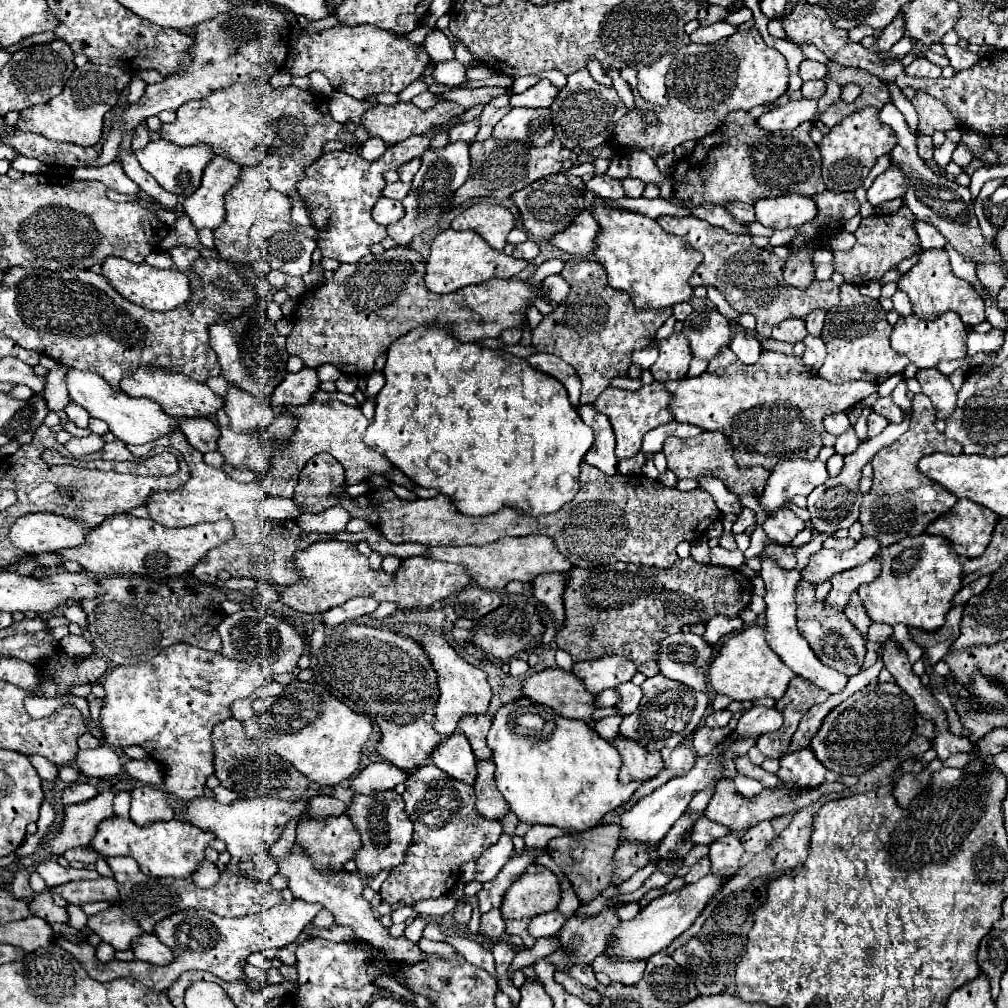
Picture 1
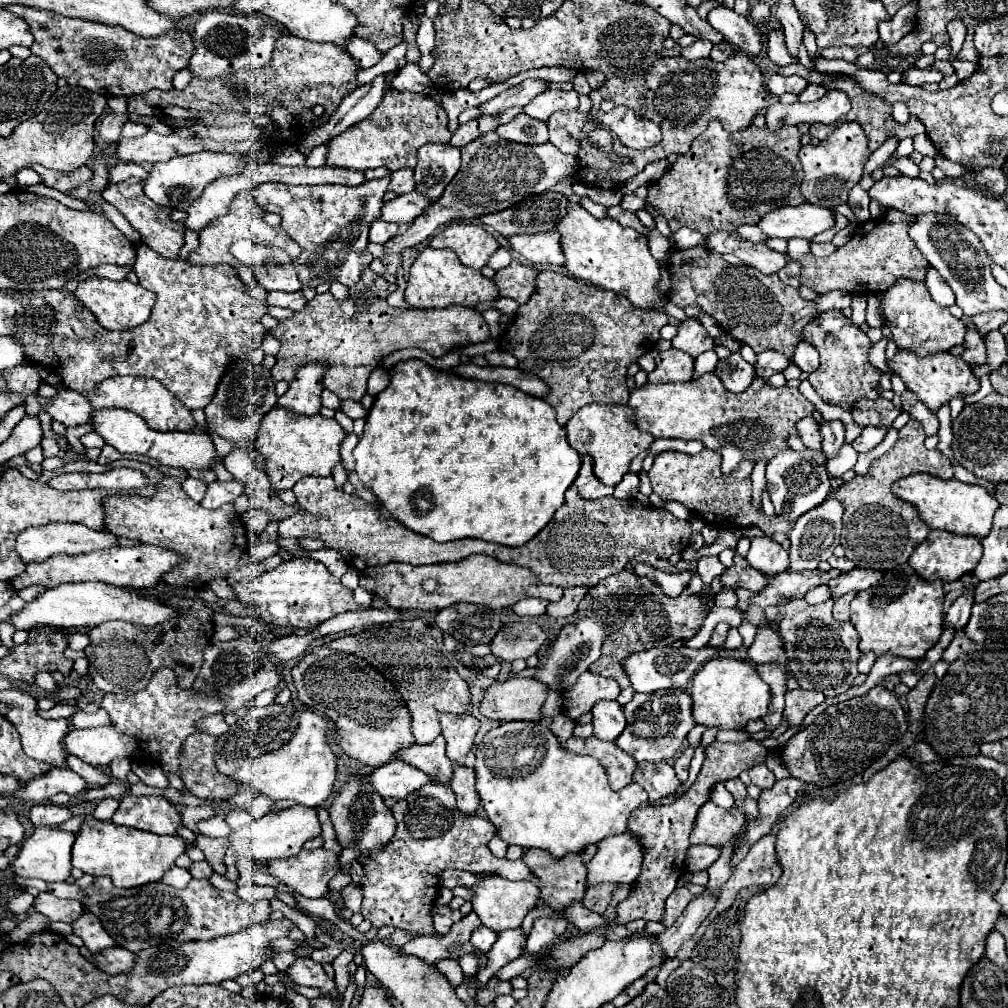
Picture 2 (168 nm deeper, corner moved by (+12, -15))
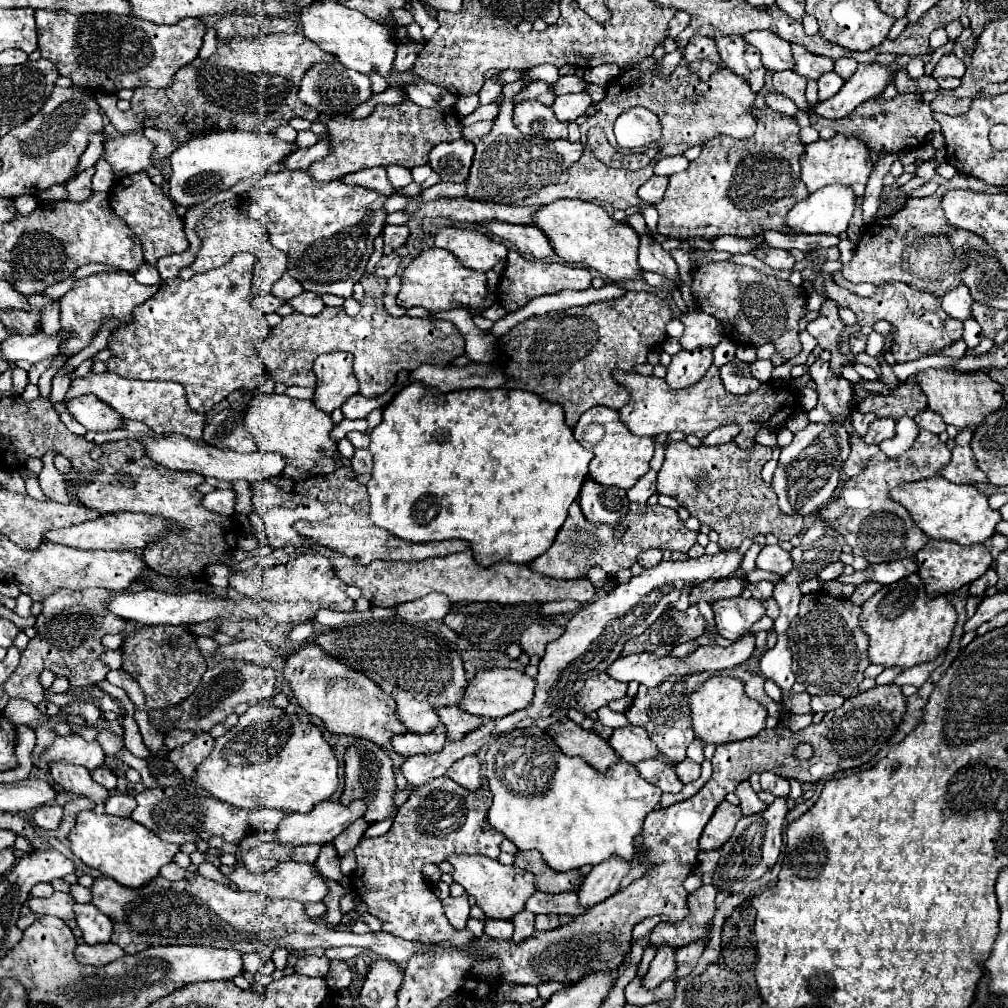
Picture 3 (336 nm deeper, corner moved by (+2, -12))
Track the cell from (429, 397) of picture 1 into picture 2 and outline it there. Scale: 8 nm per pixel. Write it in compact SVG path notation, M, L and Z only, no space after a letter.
M414 359L394 365L390 375L392 375L390 385L382 393L378 393L378 401L374 401L374 407L370 409L370 413L366 417L364 433L354 449L356 473L358 473L360 481L364 483L364 489L368 489L376 495L376 499L378 499L376 505L378 505L380 517L392 517L400 525L408 527L410 531L428 535L434 541L456 541L456 539L472 537L472 539L492 541L492 543L506 545L506 547L516 547L516 545L520 547L520 545L528 543L538 531L542 531L542 527L554 517L556 509L564 503L564 493L574 483L574 479L580 471L580 463L582 463L580 455L568 445L566 431L564 431L564 427L558 425L554 407L548 405L540 397L532 397L532 395L524 395L524 391L516 391L516 387L462 379L454 373L432 369L432 367L424 365L424 361L414 361Z

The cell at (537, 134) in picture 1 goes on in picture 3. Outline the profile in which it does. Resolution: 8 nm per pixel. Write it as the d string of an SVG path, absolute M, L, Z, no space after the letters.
M524 100L514 108L514 126L522 134L540 136L540 138L568 138L566 122L558 122L552 108L538 104L534 100Z

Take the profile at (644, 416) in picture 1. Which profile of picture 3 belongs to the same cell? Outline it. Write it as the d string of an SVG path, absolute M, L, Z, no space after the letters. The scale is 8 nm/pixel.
M594 406L586 410L574 428L574 438L584 448L594 452L594 458L590 462L590 476L604 486L618 486L628 490L636 484L640 476L650 470L648 464L654 456L654 438L640 438L632 434L614 408Z

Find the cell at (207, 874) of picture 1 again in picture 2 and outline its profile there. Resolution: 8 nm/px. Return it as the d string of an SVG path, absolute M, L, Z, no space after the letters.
M170 867L170 869L164 873L164 877L162 877L162 883L166 883L166 885L172 885L172 887L176 887L176 889L184 889L184 887L188 885L188 881L190 881L190 879L192 879L192 877L190 877L188 869Z

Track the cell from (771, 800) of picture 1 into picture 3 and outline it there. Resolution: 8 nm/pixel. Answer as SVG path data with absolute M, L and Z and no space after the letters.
M720 802L716 812L712 814L710 822L706 824L702 836L700 836L700 850L716 850L726 840L730 840L730 834L734 832L736 822L742 818L742 812L738 806L732 806L730 802Z

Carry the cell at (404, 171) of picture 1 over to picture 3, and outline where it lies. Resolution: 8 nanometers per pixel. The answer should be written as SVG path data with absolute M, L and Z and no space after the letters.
M428 164L426 166L418 166L418 168L412 168L410 172L412 172L412 180L416 184L420 184L422 188L430 188L430 186L434 186L434 184L440 182L438 180L438 174Z

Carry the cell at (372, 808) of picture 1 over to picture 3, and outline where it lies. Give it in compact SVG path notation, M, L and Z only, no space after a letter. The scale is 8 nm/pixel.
M354 740L344 756L346 762L346 788L342 792L340 802L350 804L354 800L366 802L368 810L362 816L368 824L378 822L378 820L388 820L394 818L398 808L394 806L394 794L396 794L396 782L394 782L394 768L392 760L384 752L384 748L378 748L376 744L370 744L366 740Z

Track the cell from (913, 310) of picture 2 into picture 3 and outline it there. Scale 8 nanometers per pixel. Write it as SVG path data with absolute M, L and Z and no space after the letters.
M826 276L826 294L832 298L838 306L850 308L858 316L858 324L874 324L876 320L888 320L898 328L896 334L896 348L892 348L892 354L896 362L910 362L918 360L922 356L928 356L938 350L946 350L952 346L956 340L962 338L962 322L946 316L946 312L940 306L940 298L936 298L930 292L922 292L912 288L910 284L904 282L894 282L894 284L884 284L878 286L878 292L870 298L862 298L852 294L846 288L840 288L832 282L830 276Z

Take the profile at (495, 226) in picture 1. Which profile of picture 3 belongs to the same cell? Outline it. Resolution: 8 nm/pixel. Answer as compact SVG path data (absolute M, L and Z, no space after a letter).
M454 226L438 230L434 244L450 250L466 268L480 272L488 272L496 262L504 260L508 254L506 244L496 242L478 230Z

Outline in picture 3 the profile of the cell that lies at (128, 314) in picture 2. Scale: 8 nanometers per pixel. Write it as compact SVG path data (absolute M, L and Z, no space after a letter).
M98 272L78 280L76 286L68 294L64 294L60 300L62 332L68 334L66 342L62 342L60 346L60 354L74 356L82 348L86 348L92 342L92 338L100 332L100 326L108 316L112 316L120 324L130 324L134 320L132 316L134 308L150 300L156 292L158 292L158 286L138 284L136 278L128 272Z

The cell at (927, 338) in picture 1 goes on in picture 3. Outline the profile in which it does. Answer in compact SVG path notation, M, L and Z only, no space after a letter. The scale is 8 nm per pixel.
M922 370L916 374L916 382L928 396L928 408L938 412L946 424L954 424L958 430L970 426L972 430L982 424L982 418L1002 406L1002 388L984 372L952 372L952 370Z

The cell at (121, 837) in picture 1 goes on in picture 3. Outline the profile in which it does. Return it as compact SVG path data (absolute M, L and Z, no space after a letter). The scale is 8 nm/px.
M86 810L76 816L76 826L72 828L68 840L76 858L128 888L138 888L154 880L160 868L172 862L174 854L180 850L178 844L160 840L154 832L134 822L132 818L120 818L94 810Z

